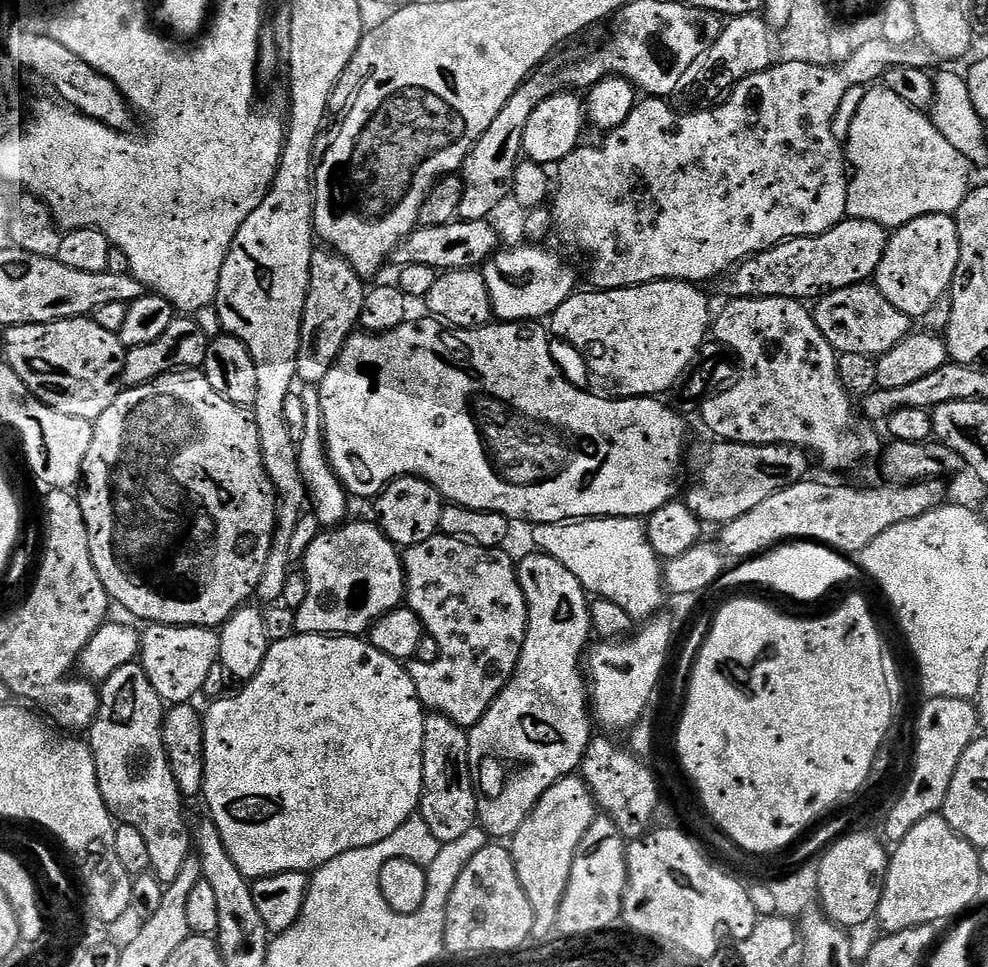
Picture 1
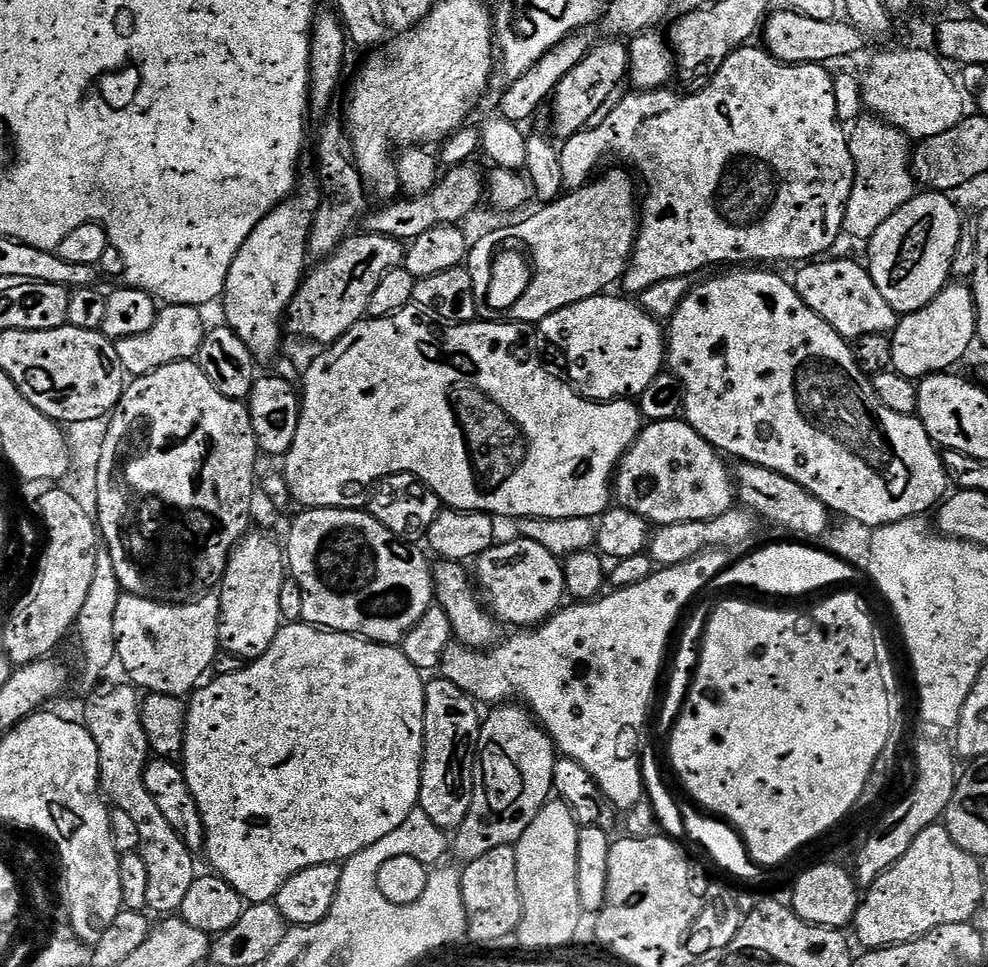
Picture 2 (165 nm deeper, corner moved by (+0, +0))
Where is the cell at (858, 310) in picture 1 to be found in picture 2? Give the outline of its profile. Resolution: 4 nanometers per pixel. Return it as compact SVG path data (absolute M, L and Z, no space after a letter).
M824 258L819 262L808 262L803 265L804 268L797 274L794 279L794 287L796 293L802 298L802 302L806 302L806 306L810 306L810 310L814 310L814 314L818 314L818 318L825 320L830 326L834 326L834 330L841 336L843 340L854 342L858 338L862 338L866 334L891 334L896 331L898 323L898 313L890 306L890 302L886 302L886 298L882 298L882 290L878 290L878 286L874 286L874 278L868 273L867 267L863 263L855 264L852 260L828 260L832 258Z

